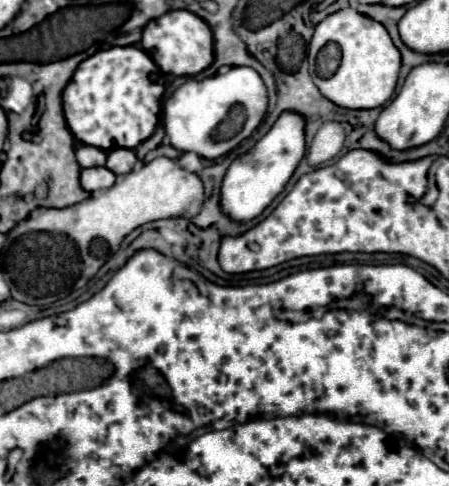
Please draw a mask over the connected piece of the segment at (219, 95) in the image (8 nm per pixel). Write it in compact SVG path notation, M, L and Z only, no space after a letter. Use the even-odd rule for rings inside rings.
M233 66L225 74L187 80L165 100L167 142L181 152L219 158L239 146L261 124L267 112L267 90L261 76L249 66Z

